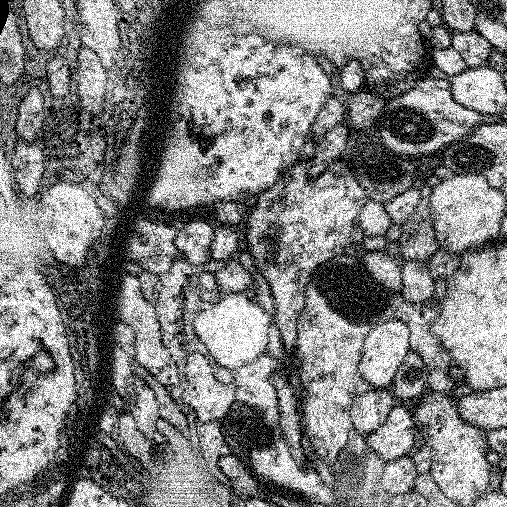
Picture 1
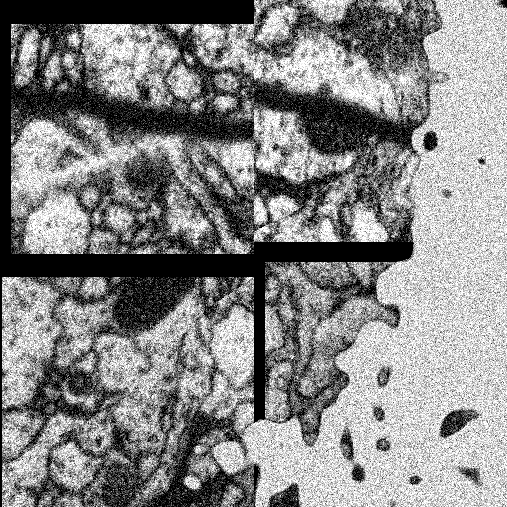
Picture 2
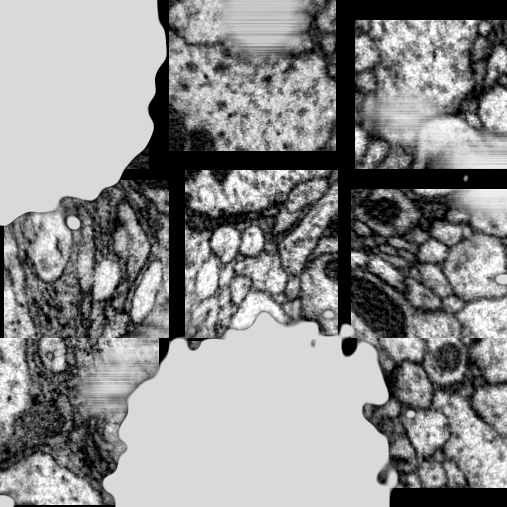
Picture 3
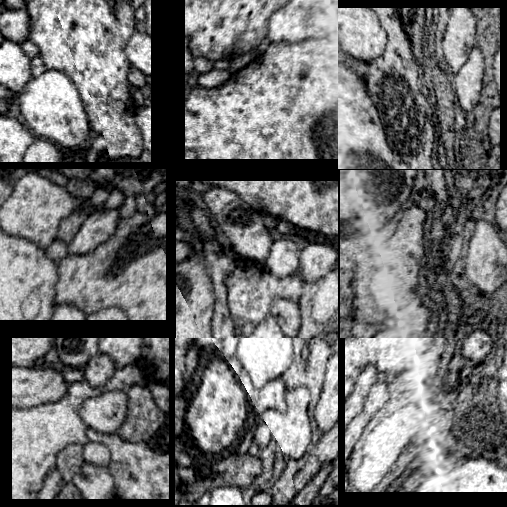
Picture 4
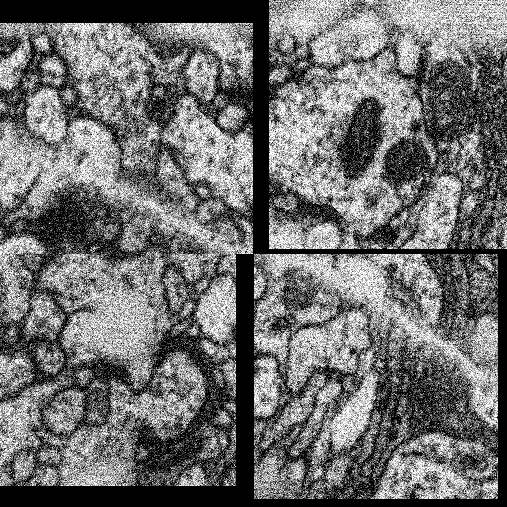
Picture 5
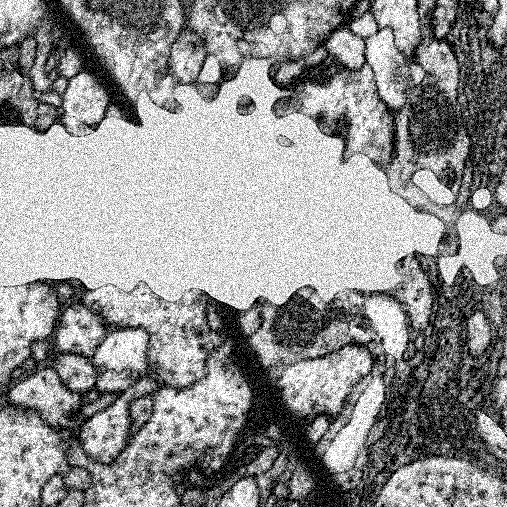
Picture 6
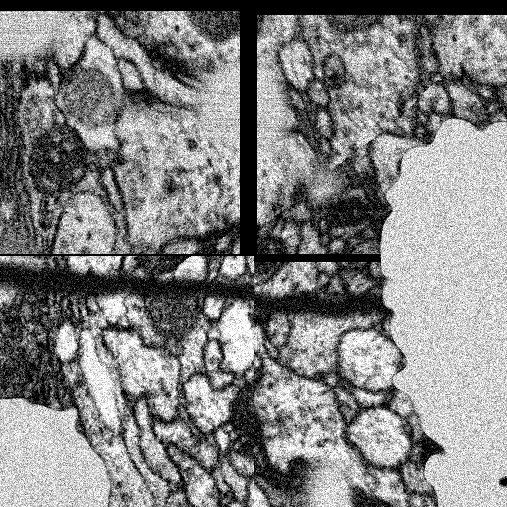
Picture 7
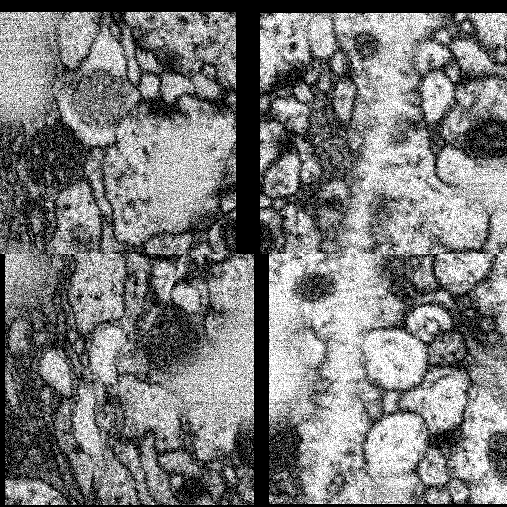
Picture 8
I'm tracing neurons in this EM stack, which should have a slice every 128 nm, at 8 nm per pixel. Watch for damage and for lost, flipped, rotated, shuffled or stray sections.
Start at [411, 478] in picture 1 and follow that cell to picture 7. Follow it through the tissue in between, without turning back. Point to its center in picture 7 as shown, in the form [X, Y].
[418, 481]

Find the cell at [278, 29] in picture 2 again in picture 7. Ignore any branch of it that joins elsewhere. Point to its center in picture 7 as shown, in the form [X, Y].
[132, 81]

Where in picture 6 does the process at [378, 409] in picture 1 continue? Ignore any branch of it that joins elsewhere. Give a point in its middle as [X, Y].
[76, 372]

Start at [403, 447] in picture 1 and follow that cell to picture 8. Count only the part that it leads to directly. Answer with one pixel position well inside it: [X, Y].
[396, 444]

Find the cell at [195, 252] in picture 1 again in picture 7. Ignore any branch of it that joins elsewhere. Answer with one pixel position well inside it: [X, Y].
[191, 271]

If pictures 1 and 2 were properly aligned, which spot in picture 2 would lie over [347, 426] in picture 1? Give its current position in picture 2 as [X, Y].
[121, 446]

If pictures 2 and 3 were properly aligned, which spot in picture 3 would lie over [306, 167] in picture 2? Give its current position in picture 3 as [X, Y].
[213, 199]

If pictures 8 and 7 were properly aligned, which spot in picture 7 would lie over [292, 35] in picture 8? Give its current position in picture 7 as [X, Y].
[264, 57]

